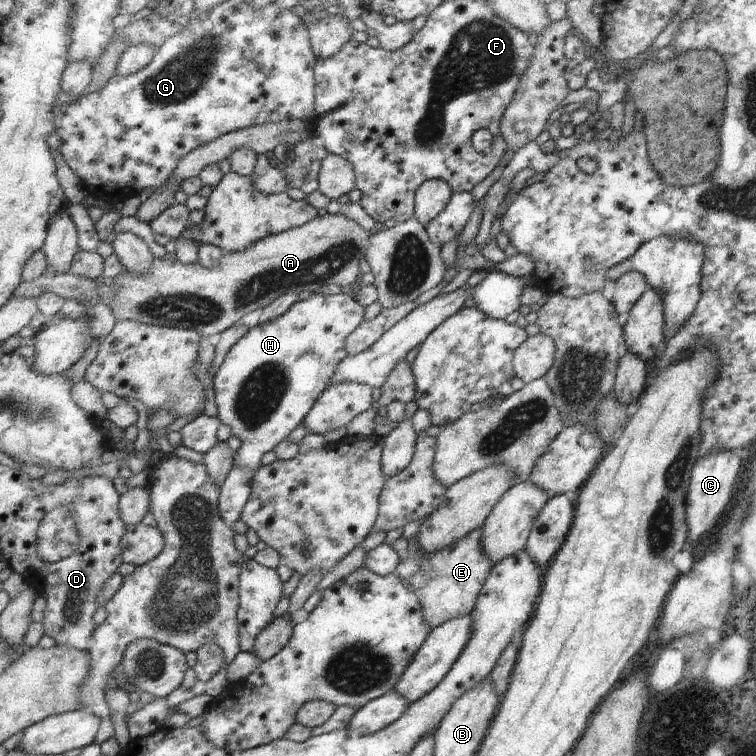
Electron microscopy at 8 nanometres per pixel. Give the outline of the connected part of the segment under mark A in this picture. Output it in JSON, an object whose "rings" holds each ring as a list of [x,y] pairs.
{"rings":[[[326,214],[301,227],[284,231],[248,247],[246,251],[227,252],[224,258],[213,267],[207,267],[201,262],[185,265],[179,260],[169,258],[155,259],[152,268],[146,273],[124,270],[112,280],[114,299],[112,300],[112,315],[114,323],[134,321],[140,324],[192,329],[201,335],[215,339],[221,332],[236,326],[247,314],[255,310],[265,309],[288,292],[300,293],[307,291],[311,295],[321,292],[323,286],[330,284],[342,288],[356,287],[361,276],[359,260],[366,259],[370,248],[370,232],[361,228],[357,222],[349,220],[343,214]]]}

